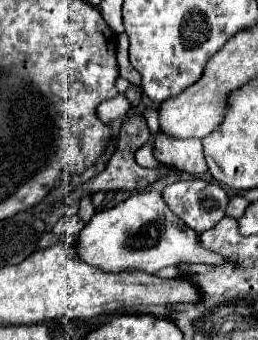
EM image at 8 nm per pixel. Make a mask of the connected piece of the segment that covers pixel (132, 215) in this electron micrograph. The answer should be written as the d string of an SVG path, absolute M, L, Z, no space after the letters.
M158 191L134 193L124 203L98 211L80 231L76 251L82 261L116 273L130 267L158 273L168 265L180 263L206 263L216 267L228 263L228 259L220 253L202 247L196 231L192 233L192 229L188 229L184 221L180 221L180 217L172 213L162 193Z

